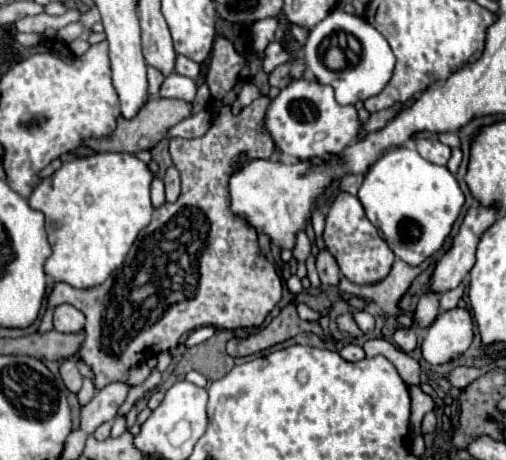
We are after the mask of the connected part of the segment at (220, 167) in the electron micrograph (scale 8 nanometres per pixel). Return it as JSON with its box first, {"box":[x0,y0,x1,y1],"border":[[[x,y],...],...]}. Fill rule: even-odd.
{"box":[37,37,283,389],"border":[[[217,37],[215,43],[213,43],[213,53],[211,53],[211,61],[209,61],[209,73],[207,73],[207,85],[211,89],[211,99],[213,99],[213,123],[209,127],[209,131],[199,137],[199,139],[171,139],[169,141],[169,155],[171,155],[171,161],[173,165],[177,167],[177,171],[181,173],[181,195],[175,203],[163,203],[161,207],[157,207],[153,211],[153,219],[149,223],[149,227],[145,229],[145,233],[141,231],[141,235],[137,237],[137,241],[133,243],[131,251],[127,253],[125,257],[125,263],[121,265],[121,269],[117,269],[105,283],[97,285],[97,287],[91,287],[91,289],[75,289],[75,287],[69,287],[67,283],[57,283],[49,295],[49,301],[47,301],[47,311],[45,315],[41,317],[41,325],[39,325],[39,331],[37,333],[45,333],[45,319],[47,317],[53,317],[53,309],[59,305],[59,303],[69,303],[73,307],[77,307],[79,311],[83,311],[85,319],[87,319],[87,325],[85,325],[85,341],[81,343],[81,349],[79,349],[79,359],[83,363],[87,363],[93,371],[93,385],[95,389],[103,389],[105,385],[113,383],[113,381],[123,381],[127,377],[127,371],[133,363],[143,363],[147,361],[149,357],[161,353],[161,351],[169,351],[173,347],[177,347],[179,339],[187,333],[187,331],[195,331],[199,327],[205,327],[205,325],[211,325],[215,329],[253,329],[253,327],[259,327],[263,323],[263,319],[269,315],[269,311],[279,303],[281,299],[281,291],[283,291],[283,285],[281,285],[281,279],[277,277],[275,273],[275,267],[265,259],[261,257],[261,249],[259,249],[259,243],[257,243],[257,231],[255,227],[251,227],[245,217],[239,217],[235,215],[231,209],[229,209],[229,177],[233,173],[237,173],[241,169],[241,161],[239,157],[241,155],[247,155],[247,159],[271,159],[273,157],[273,139],[267,135],[267,131],[261,129],[261,121],[259,119],[235,119],[235,115],[231,113],[231,103],[235,101],[237,93],[241,91],[241,85],[249,79],[249,61],[243,57],[243,55],[237,55],[237,51],[233,49],[233,43],[225,37]],[[249,121],[259,121],[259,125],[249,125]]]}

